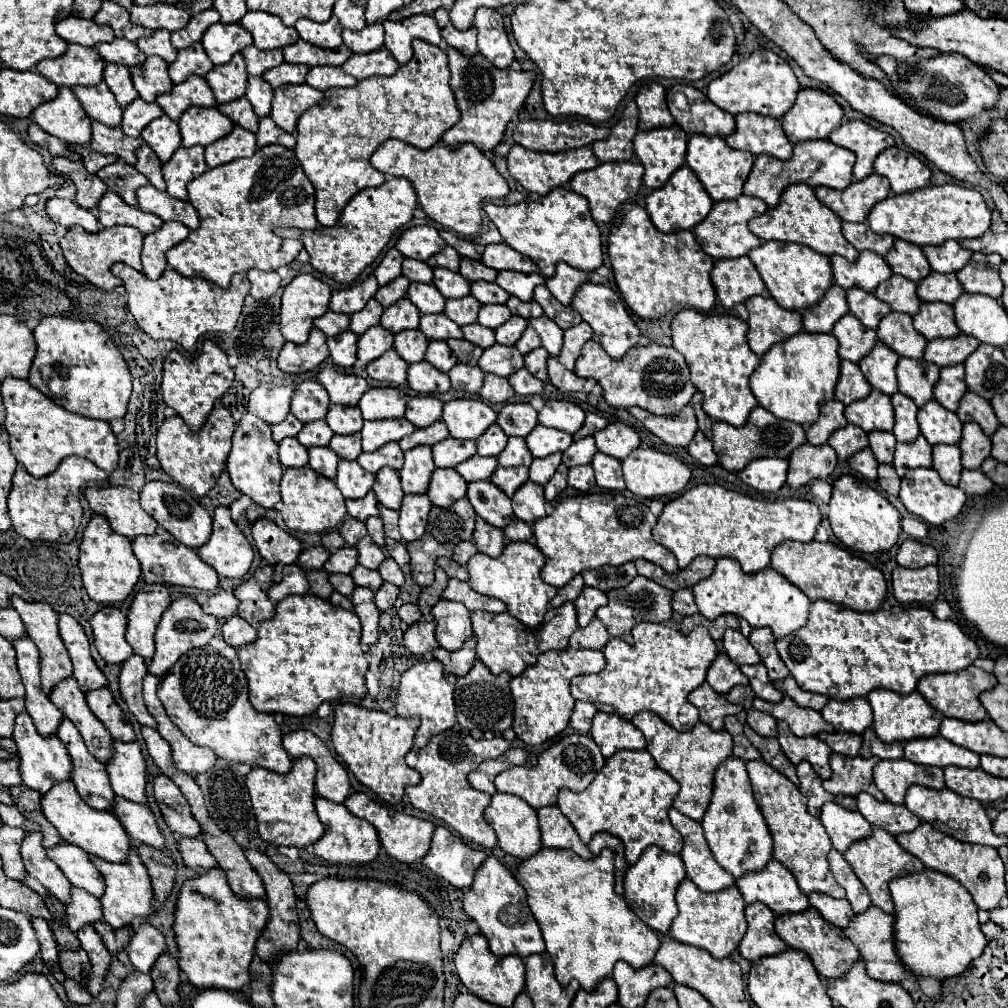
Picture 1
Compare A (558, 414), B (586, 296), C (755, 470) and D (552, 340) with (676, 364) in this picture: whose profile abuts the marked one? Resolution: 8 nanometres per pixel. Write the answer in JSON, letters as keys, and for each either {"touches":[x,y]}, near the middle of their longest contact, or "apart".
{"A":"apart","B":{"touches":[609,354]},"C":"apart","D":"apart"}

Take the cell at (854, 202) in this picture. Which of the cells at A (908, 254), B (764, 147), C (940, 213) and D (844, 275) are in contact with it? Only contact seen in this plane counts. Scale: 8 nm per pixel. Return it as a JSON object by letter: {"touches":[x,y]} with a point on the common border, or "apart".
{"A":"apart","B":"apart","C":{"touches":[875,204]},"D":"apart"}

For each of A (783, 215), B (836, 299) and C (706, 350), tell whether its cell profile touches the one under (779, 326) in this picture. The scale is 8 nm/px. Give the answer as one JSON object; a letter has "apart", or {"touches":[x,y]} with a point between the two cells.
{"A":"apart","B":{"touches":[802,320]},"C":{"touches":[748,343]}}

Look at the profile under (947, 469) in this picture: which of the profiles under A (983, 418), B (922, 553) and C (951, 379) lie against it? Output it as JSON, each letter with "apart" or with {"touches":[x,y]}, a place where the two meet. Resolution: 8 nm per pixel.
{"A":"apart","B":"apart","C":"apart"}

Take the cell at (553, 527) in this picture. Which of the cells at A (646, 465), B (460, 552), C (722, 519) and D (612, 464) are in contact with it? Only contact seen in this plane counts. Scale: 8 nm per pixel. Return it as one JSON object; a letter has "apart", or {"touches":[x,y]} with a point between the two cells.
{"A":{"touches":[636,496]},"B":"apart","C":{"touches":[663,545]},"D":{"touches":[614,491]}}

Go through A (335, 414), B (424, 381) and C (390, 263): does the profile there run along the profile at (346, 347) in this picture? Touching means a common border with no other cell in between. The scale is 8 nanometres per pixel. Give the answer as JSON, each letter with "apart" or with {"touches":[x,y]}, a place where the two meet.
{"A":"apart","B":"apart","C":"apart"}

